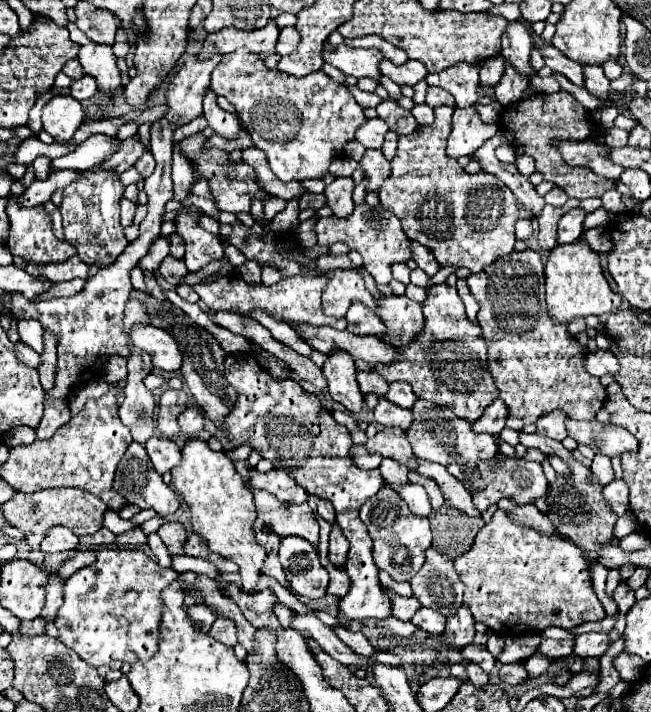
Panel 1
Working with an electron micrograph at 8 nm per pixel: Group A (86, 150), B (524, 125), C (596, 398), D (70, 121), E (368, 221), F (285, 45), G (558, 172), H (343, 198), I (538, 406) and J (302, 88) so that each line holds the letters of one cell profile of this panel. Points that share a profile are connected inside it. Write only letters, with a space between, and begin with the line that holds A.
A
B G
C I
D
E
F
H
J

